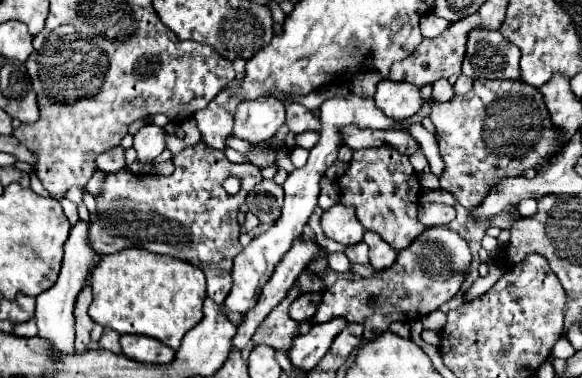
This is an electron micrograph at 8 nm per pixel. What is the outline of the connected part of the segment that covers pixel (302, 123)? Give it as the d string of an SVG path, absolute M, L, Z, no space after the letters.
M286 104L286 124L294 134L306 130L320 130L320 120L314 118L312 112L302 104Z

